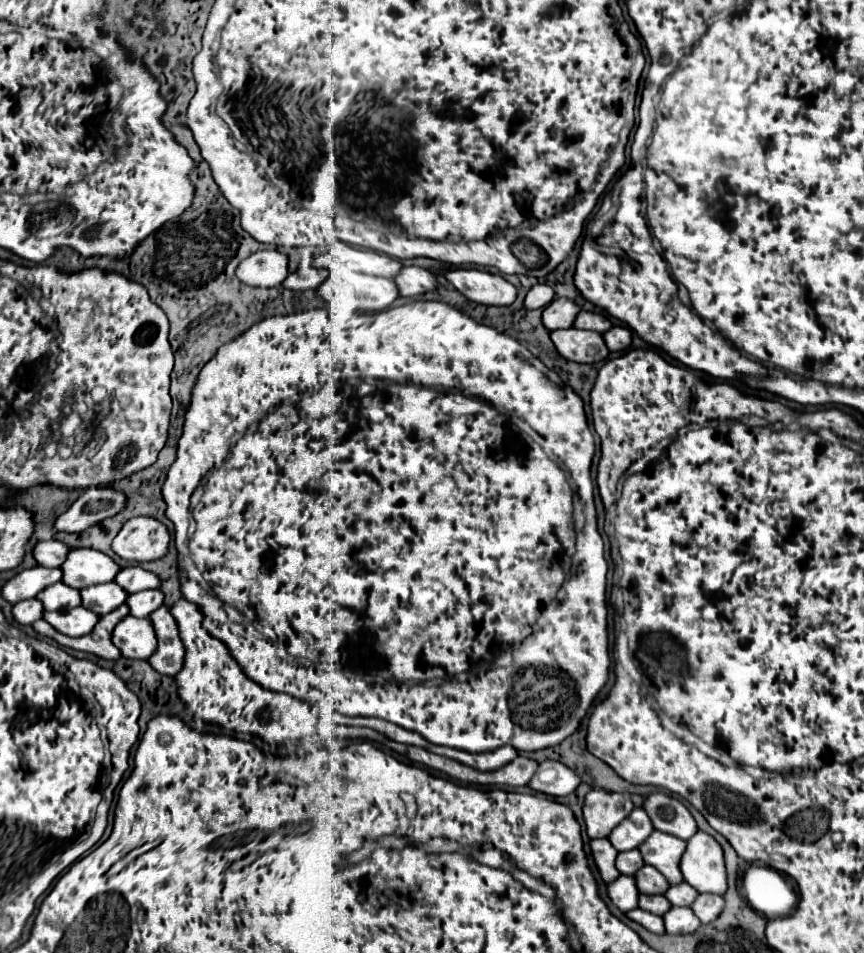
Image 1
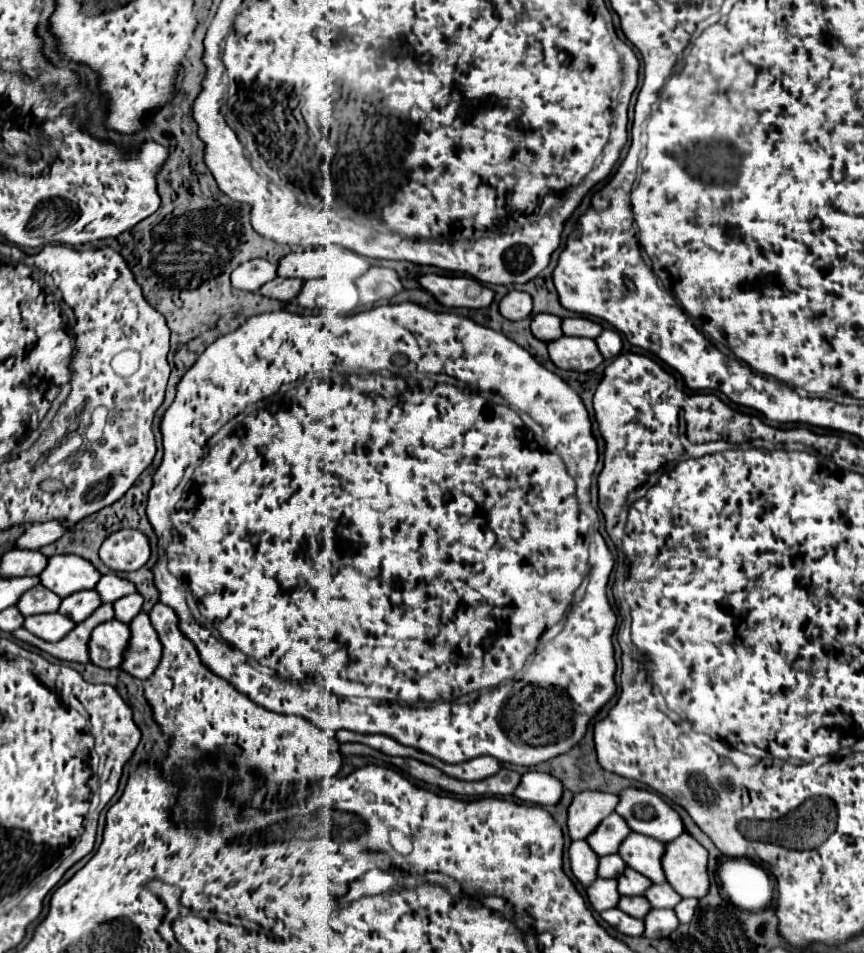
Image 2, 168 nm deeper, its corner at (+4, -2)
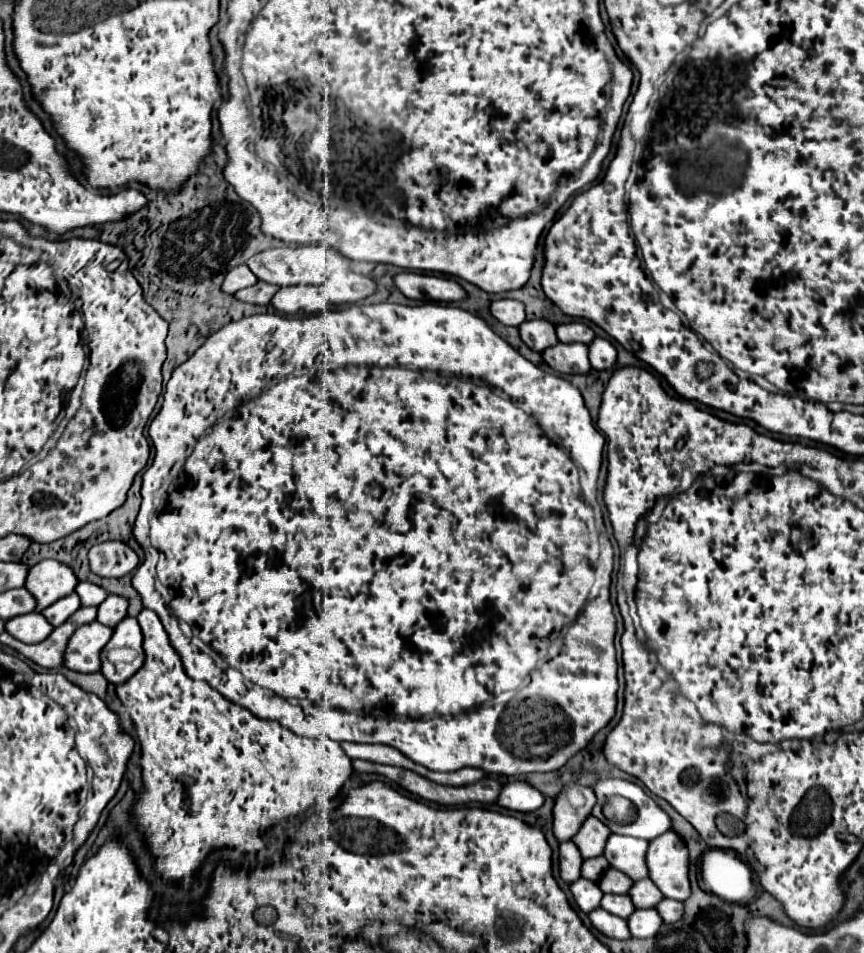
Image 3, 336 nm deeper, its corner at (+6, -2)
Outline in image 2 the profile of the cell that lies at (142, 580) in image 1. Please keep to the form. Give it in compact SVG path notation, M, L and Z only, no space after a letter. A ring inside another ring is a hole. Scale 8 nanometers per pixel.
M110 573L110 575L100 577L100 581L96 583L94 591L100 595L100 601L102 601L102 603L114 603L114 601L118 601L118 599L124 597L124 595L134 593L136 587L134 587L130 581L120 579L120 577L116 577L114 573Z

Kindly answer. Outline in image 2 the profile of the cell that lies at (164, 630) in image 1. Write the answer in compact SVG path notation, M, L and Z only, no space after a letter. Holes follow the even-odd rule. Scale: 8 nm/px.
M146 613L136 615L130 623L129 646L124 652L120 669L136 679L148 679L158 667L162 657L162 645L150 627L150 617Z

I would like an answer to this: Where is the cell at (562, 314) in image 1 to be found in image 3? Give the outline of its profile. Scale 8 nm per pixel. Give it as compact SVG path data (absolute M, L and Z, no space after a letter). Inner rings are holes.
M546 319L524 321L520 325L520 337L534 351L544 351L546 347L552 347L554 343L558 343L554 325L550 321L546 321Z

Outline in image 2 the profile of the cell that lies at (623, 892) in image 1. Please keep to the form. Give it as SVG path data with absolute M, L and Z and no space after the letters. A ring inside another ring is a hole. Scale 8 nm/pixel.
M596 879L588 889L586 889L590 905L600 913L606 909L612 909L618 905L618 889L614 879Z

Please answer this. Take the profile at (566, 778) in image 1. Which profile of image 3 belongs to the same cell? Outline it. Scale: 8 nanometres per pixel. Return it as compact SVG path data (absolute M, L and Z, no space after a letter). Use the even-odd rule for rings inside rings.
M512 781L502 787L498 805L512 811L536 811L544 805L546 797L528 781Z

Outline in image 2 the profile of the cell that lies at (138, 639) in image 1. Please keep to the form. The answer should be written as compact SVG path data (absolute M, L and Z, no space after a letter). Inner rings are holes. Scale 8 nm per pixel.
M116 619L100 623L92 629L90 641L88 641L88 653L90 663L114 669L118 663L122 663L122 653L128 647L128 625L118 623Z

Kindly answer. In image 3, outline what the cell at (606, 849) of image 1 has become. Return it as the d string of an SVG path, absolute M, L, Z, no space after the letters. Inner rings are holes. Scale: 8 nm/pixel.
M564 841L560 843L560 877L568 883L574 883L576 879L580 879L580 869L582 869L582 855L576 849L574 841Z

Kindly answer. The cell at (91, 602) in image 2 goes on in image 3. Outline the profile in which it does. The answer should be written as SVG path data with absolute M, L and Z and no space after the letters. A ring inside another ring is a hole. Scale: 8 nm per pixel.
M72 593L72 595L68 595L68 597L56 601L54 605L46 607L46 609L42 611L42 615L44 615L54 627L58 627L58 625L62 625L64 621L68 621L68 619L74 615L74 611L78 611L78 607L80 607L80 597L78 597L76 593Z

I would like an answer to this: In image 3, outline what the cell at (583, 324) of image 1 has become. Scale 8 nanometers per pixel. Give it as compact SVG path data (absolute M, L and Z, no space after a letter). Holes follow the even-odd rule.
M578 321L556 325L556 333L558 333L558 339L564 343L586 343L586 345L590 345L592 339L596 337L588 325L578 323Z

